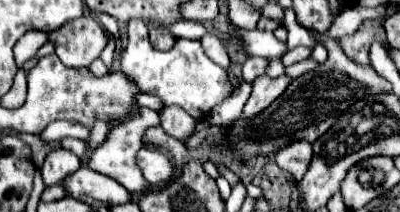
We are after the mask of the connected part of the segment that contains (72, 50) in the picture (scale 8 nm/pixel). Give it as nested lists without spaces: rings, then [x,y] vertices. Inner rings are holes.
[[[81,16],[53,30],[49,40],[55,44],[55,54],[65,66],[81,68],[101,56],[109,42],[109,34],[103,32],[93,18]]]

